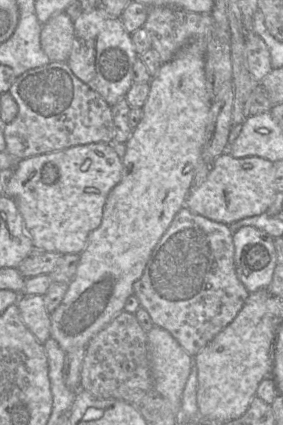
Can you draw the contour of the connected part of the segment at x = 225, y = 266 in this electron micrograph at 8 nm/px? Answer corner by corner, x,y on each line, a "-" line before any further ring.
183,206
174,216
170,226
153,249
141,278
138,279
133,285
134,295
138,298
140,306
150,315
154,326
159,326
160,328
167,330
177,340
182,348
192,357
194,357
203,347
205,347
217,333
232,322
250,294
236,275
234,253
235,247
233,243
233,234
227,224
216,222
195,214
186,206

